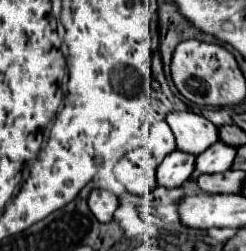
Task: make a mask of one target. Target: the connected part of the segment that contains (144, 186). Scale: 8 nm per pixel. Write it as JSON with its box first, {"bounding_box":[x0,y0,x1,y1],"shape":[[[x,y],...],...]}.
{"bounding_box":[113,150,157,196],"shape":[[[133,150],[125,154],[113,168],[115,178],[127,188],[127,192],[137,194],[137,196],[147,196],[155,186],[155,168],[157,160],[149,150]]]}

